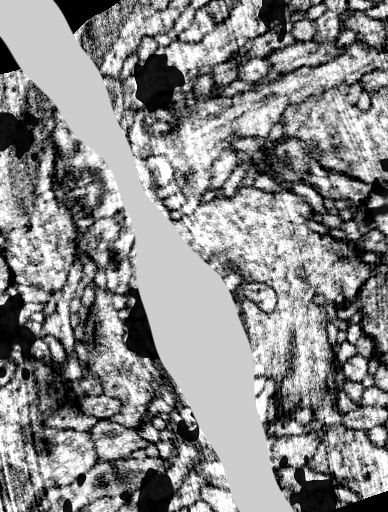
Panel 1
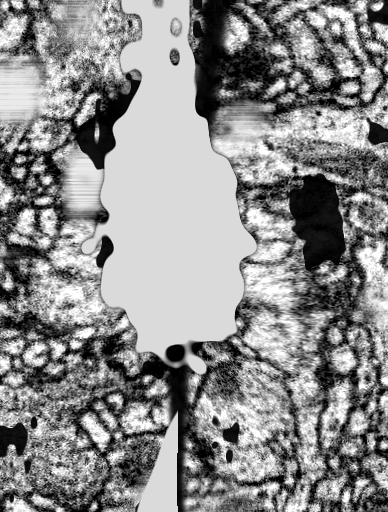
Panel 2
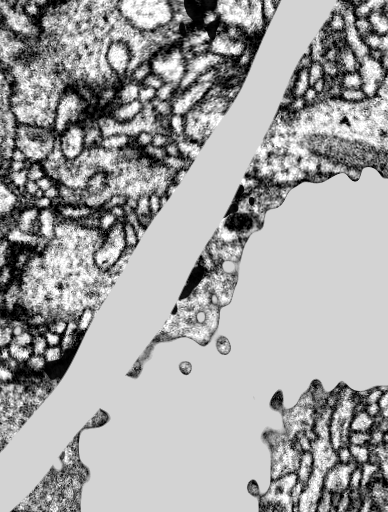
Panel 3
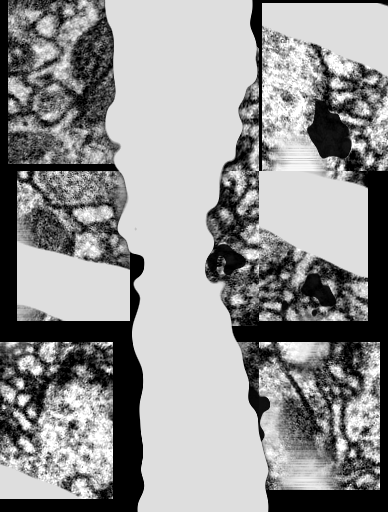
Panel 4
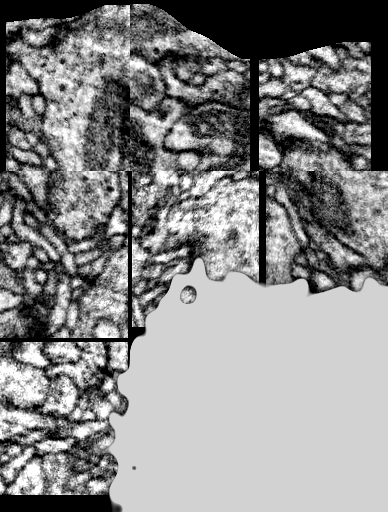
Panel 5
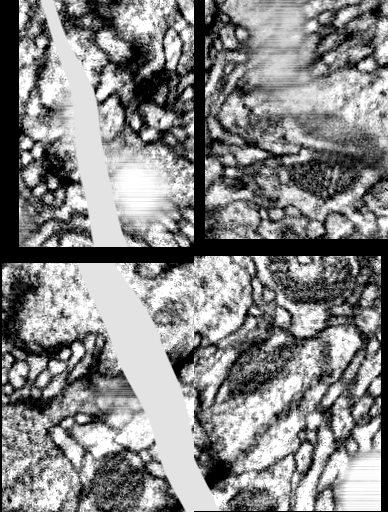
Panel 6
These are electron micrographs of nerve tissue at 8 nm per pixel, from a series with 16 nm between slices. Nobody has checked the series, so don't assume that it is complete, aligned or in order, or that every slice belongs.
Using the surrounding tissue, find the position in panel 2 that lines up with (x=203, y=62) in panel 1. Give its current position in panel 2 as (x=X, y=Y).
(x=376, y=322)

